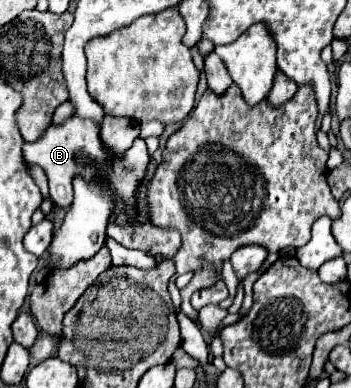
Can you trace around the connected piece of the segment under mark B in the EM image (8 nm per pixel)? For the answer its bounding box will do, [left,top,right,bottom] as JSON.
[24,116,110,208]

